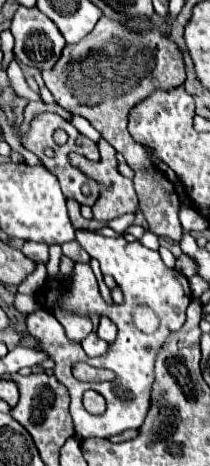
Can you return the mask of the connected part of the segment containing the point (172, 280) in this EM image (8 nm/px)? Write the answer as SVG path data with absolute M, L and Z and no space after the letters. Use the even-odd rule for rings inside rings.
M76 229L76 241L82 245L82 249L100 261L100 269L104 275L112 275L118 283L118 287L124 293L122 305L108 305L102 301L96 277L88 263L76 263L74 271L68 277L66 291L62 295L62 303L66 309L74 309L74 313L82 315L104 315L118 327L118 337L110 345L108 353L104 357L90 359L78 343L72 343L62 333L60 323L52 323L52 313L46 309L38 309L28 315L26 325L30 335L40 339L42 349L50 355L52 361L56 361L54 375L56 379L70 391L70 415L74 419L76 433L80 437L112 437L126 429L140 429L142 421L150 409L150 389L154 385L154 357L158 349L162 347L162 341L174 331L178 331L184 325L186 319L186 307L192 299L188 279L178 273L176 269L168 269L160 253L154 249L144 247L140 241L128 243L124 237L112 239L104 237L98 231L90 229ZM84 361L92 367L110 369L116 373L114 381L106 383L82 383L74 379L72 365ZM86 389L98 391L106 399L106 413L104 415L90 415L82 405L82 393Z

